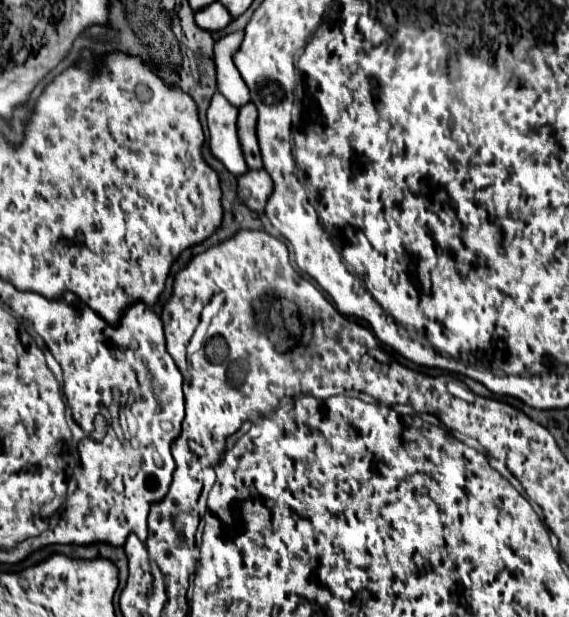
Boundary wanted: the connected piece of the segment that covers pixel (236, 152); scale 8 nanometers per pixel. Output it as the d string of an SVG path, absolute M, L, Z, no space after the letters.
M216 92L206 110L208 132L210 132L210 140L208 140L210 154L218 158L228 172L240 176L248 170L248 166L244 164L244 156L238 144L236 116L238 116L238 108L228 104L228 100L220 92Z

